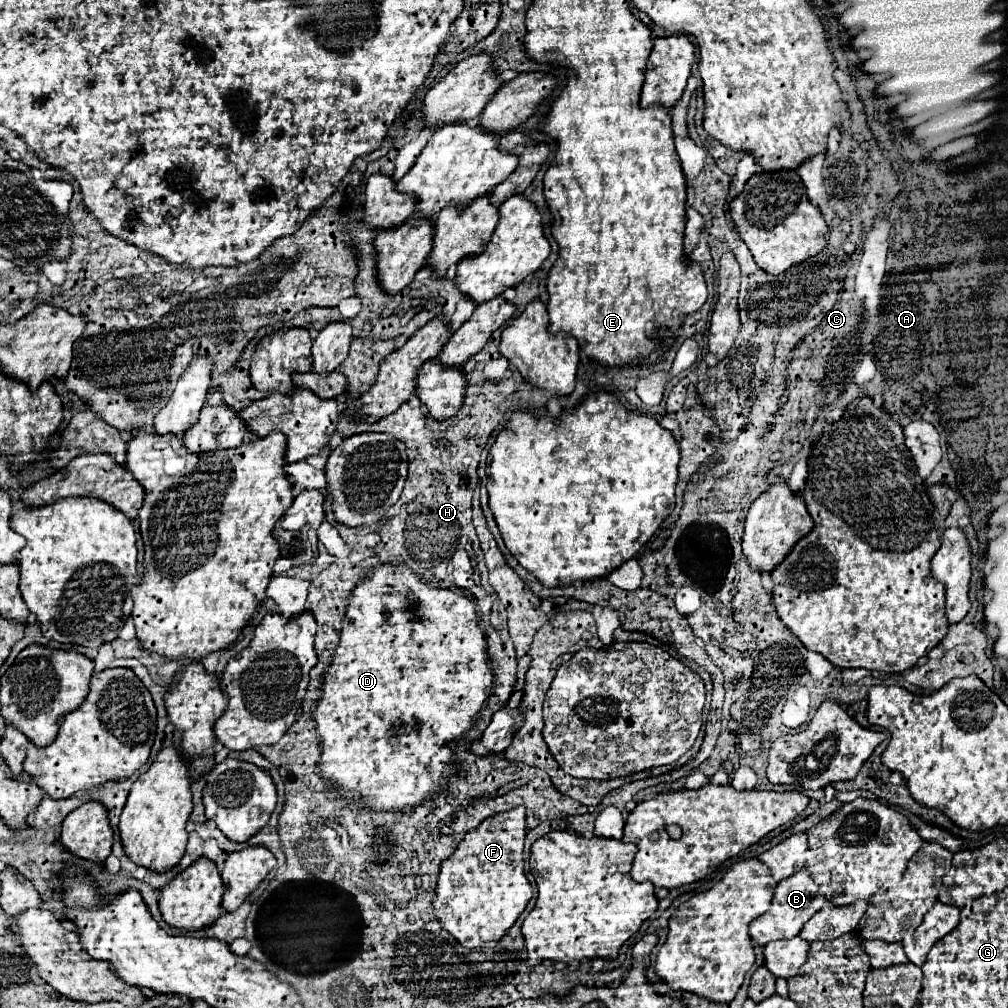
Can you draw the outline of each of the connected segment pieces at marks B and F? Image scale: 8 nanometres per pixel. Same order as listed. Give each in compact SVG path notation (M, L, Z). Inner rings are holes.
M802 868L802 870L798 870L798 874L792 874L790 878L784 878L784 882L776 886L770 910L764 912L762 916L758 916L750 924L750 936L760 946L766 946L772 940L794 938L802 930L802 926L810 920L810 916L816 914L824 904L826 904L826 898L822 898L822 894L818 894L818 884L810 878L810 872Z
M526 808L494 814L466 832L456 852L442 864L434 898L434 914L442 926L464 946L484 948L514 926L532 898L532 886L524 874L522 848L526 836Z

